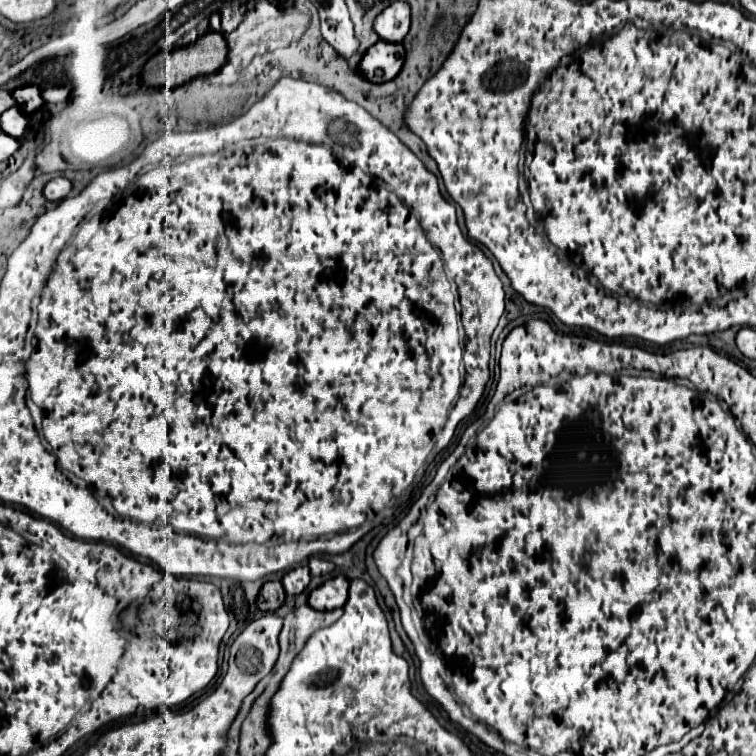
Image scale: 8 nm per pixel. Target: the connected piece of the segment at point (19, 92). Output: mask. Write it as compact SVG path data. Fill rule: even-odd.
M34 85L30 87L22 87L22 89L16 89L14 91L14 97L18 97L18 107L24 111L24 113L34 113L38 111L42 105L44 105L44 99L42 99L42 91Z

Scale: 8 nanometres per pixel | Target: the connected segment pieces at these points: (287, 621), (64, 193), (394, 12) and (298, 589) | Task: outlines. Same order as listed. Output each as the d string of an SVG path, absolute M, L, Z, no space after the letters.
M302 605L284 617L284 629L280 633L280 657L276 661L276 669L270 673L271 685L278 679L278 687L286 675L286 671L302 649L304 641L318 629L332 625L342 615L342 609L334 611L316 611L310 605Z
M56 177L46 183L44 195L48 201L62 201L72 193L72 183L66 177Z
M396 1L388 9L384 9L382 15L378 15L376 31L378 31L380 39L390 41L390 43L400 43L410 31L410 19L412 19L410 5Z
M306 565L294 567L284 575L282 583L284 583L284 589L288 595L300 595L310 583L310 569Z

